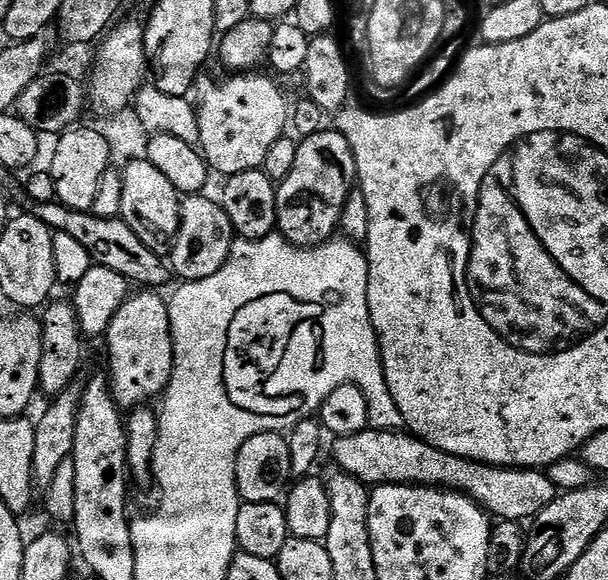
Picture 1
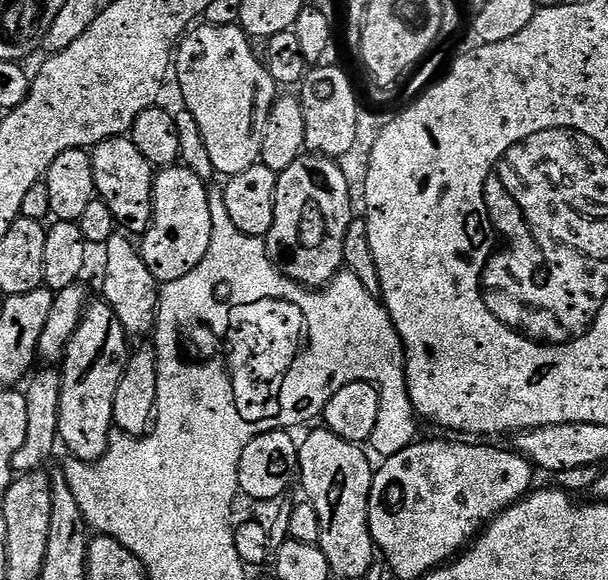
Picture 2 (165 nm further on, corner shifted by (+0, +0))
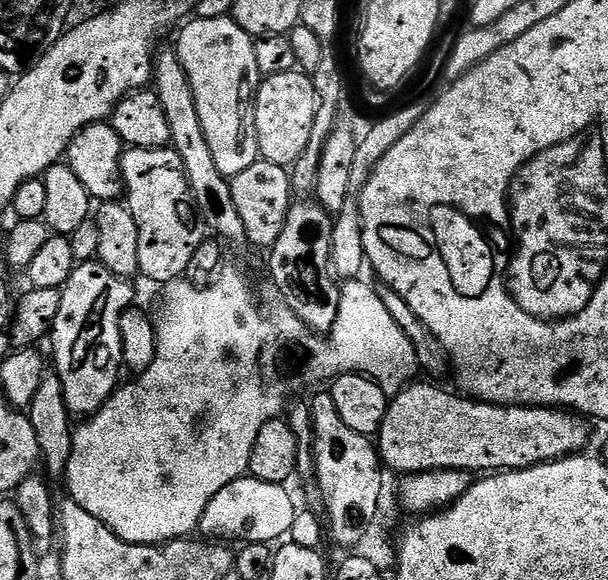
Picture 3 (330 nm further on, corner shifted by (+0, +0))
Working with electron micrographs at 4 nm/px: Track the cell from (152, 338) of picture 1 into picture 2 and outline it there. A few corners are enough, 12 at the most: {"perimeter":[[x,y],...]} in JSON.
{"perimeter":[[129,237],[103,245],[105,300],[129,337],[156,326],[158,282]]}

